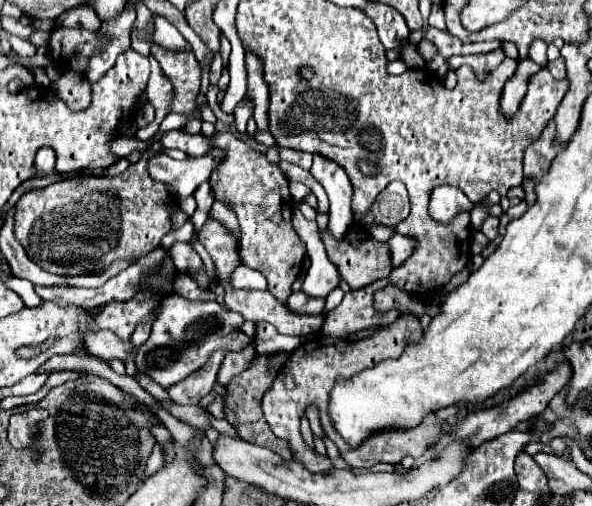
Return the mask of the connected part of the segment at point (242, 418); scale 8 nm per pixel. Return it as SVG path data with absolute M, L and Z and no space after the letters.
M285 352L283 356L279 356L277 353L256 354L254 360L252 360L252 364L244 372L240 372L236 378L232 378L228 382L226 396L224 396L224 418L236 428L238 436L242 440L250 442L250 444L264 446L264 448L276 452L284 460L291 460L292 452L290 452L290 448L288 448L288 444L284 440L280 440L280 438L276 438L272 434L268 422L264 420L264 414L262 414L262 396L272 386L278 372L280 372L286 360L288 360L288 356L290 356L288 352Z

